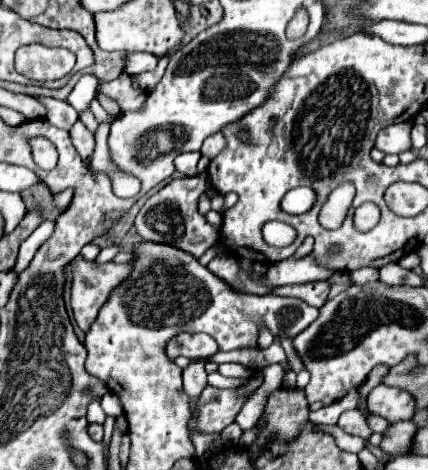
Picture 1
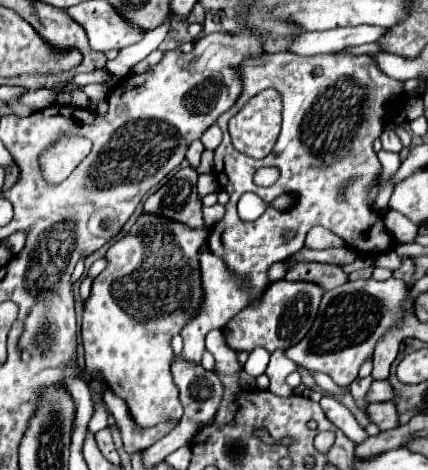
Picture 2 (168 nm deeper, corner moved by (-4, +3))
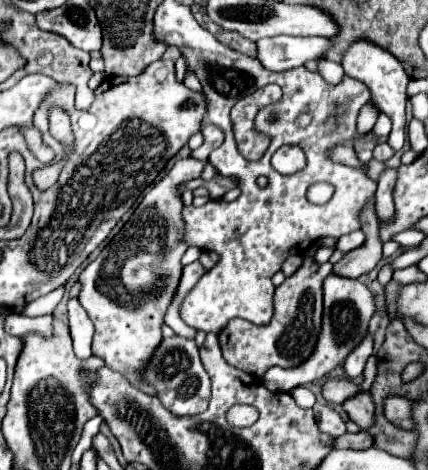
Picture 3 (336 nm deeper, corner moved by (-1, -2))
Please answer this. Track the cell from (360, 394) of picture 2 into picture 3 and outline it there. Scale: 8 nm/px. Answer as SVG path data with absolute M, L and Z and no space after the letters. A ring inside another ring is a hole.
M367 334L367 338L361 342L361 348L355 348L355 352L351 352L351 354L347 356L345 364L343 364L347 378L355 380L355 378L359 378L359 376L363 374L363 368L365 368L365 364L367 364L367 358L371 356L371 350L373 350L373 340L371 340L371 336Z

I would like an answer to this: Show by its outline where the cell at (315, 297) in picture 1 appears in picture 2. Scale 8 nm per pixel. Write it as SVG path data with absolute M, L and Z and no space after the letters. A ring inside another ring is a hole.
M296 263L296 267L290 267L286 273L288 281L314 281L322 285L326 291L342 285L348 281L348 275L342 271L342 267L336 265L324 265L324 263Z

